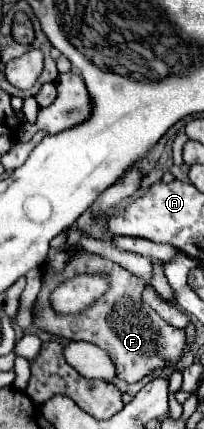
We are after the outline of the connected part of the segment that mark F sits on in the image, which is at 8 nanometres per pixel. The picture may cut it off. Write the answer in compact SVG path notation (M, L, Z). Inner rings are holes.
M94 254L90 258L76 258L70 262L70 266L66 266L66 270L62 274L46 278L46 284L42 284L42 290L38 294L40 314L34 318L34 326L50 332L54 336L60 336L64 340L84 340L84 342L92 342L92 344L100 346L112 358L118 378L132 384L168 364L178 362L178 358L184 350L184 342L186 342L186 334L182 330L172 328L170 324L160 320L160 316L154 310L150 310L146 304L142 304L142 298L140 298L142 290L144 290L142 280L138 280L134 274L130 274L128 270L120 268L118 264L114 264L110 260L104 260ZM98 272L106 274L110 280L110 288L100 300L92 302L86 310L78 312L76 316L54 312L50 294L44 294L46 288L54 290L54 286L60 286L62 282L70 280L72 276L98 274Z

